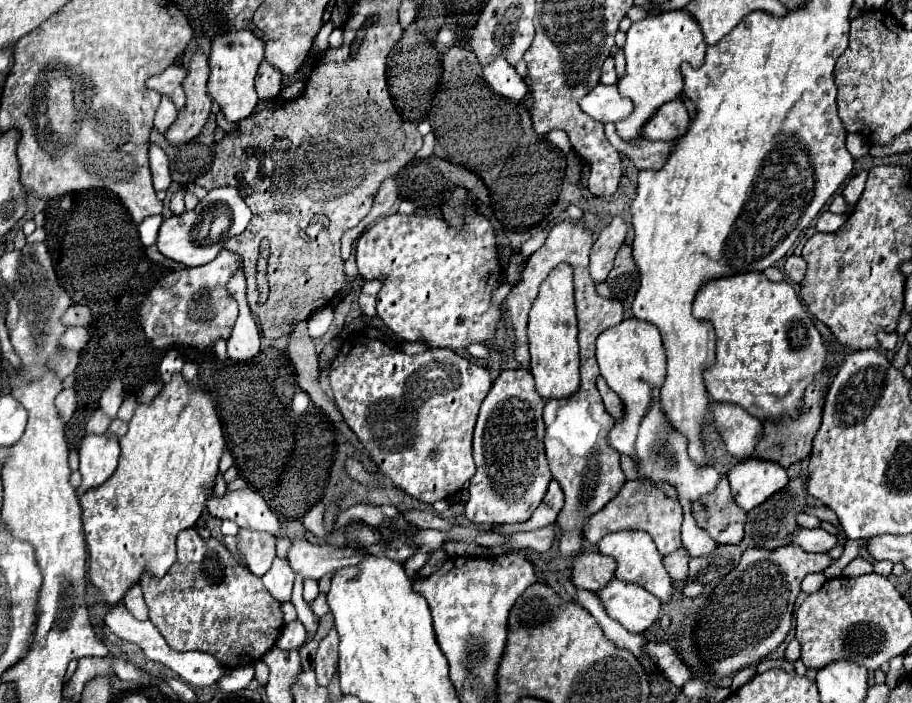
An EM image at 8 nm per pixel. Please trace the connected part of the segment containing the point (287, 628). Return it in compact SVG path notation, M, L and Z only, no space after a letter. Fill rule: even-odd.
M299 620L284 625L276 644L284 650L298 650L306 642L306 629Z

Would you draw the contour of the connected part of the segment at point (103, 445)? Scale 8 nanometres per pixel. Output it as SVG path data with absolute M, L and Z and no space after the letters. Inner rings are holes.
M88 435L80 443L78 449L80 455L80 475L82 475L82 485L76 489L78 495L100 487L104 481L112 477L118 465L118 439L104 435Z

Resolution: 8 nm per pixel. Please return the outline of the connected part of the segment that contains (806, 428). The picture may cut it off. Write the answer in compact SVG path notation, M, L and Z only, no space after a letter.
M820 375L820 381L816 381L816 385L812 385L806 393L806 401L804 401L804 409L800 413L798 419L790 419L790 417L784 417L784 421L780 421L778 425L774 423L768 423L764 421L764 435L762 439L758 441L758 447L754 451L752 457L758 457L758 459L768 459L768 461L776 461L778 465L792 465L796 461L802 461L804 457L810 455L812 451L812 437L816 435L816 429L820 427L820 417L822 417L822 403L824 403L824 387L826 387L826 381L828 381L828 375Z

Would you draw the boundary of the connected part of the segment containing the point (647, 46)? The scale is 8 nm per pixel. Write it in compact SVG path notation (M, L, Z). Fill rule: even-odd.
M686 9L662 11L654 17L632 23L628 29L628 39L624 45L626 55L626 75L618 79L618 89L624 97L630 97L634 111L628 119L616 125L618 135L626 141L640 137L642 125L652 117L652 113L666 101L676 99L682 93L680 65L686 61L692 67L700 67L706 57L706 41L698 21Z

